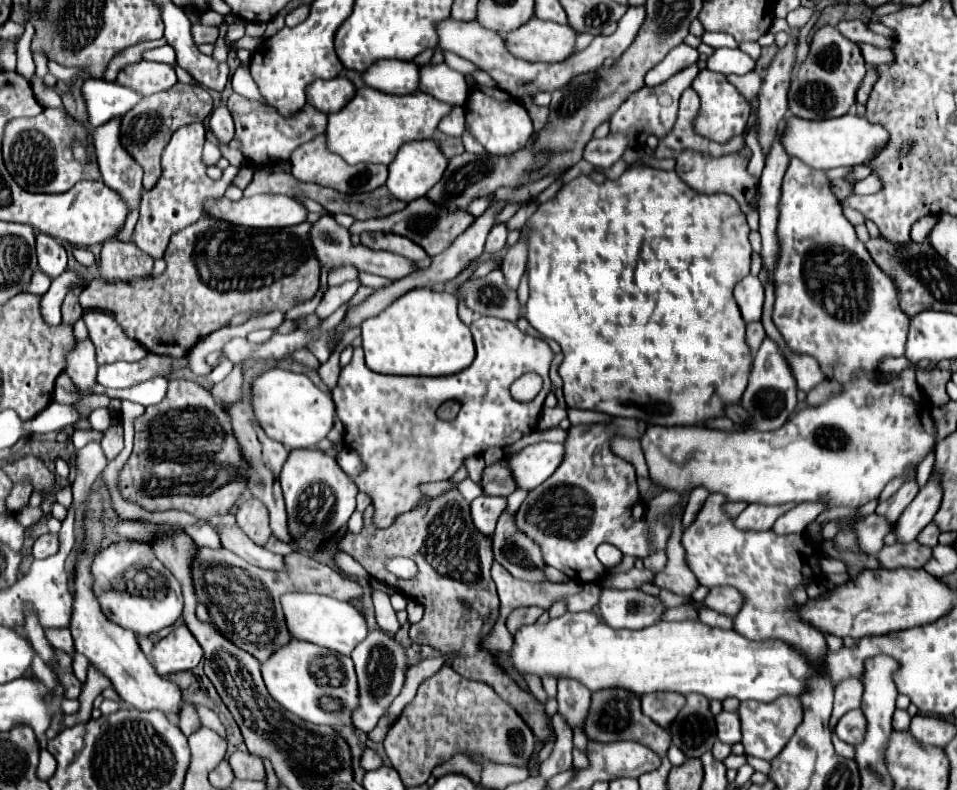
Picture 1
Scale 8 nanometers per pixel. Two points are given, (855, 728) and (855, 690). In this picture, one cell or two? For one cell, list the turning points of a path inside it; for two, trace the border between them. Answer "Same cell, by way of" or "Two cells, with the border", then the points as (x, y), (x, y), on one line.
Two cells, with the border (833, 731), (836, 727), (836, 724), (839, 722), (839, 719), (841, 719), (841, 717), (843, 717), (845, 713), (848, 713), (853, 709), (860, 708)

